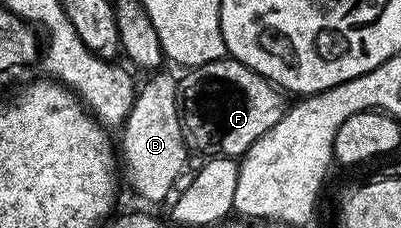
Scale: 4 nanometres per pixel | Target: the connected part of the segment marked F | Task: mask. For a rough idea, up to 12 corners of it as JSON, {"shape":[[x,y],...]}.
{"shape":[[236,59],[178,80],[183,140],[242,157],[284,92]]}

